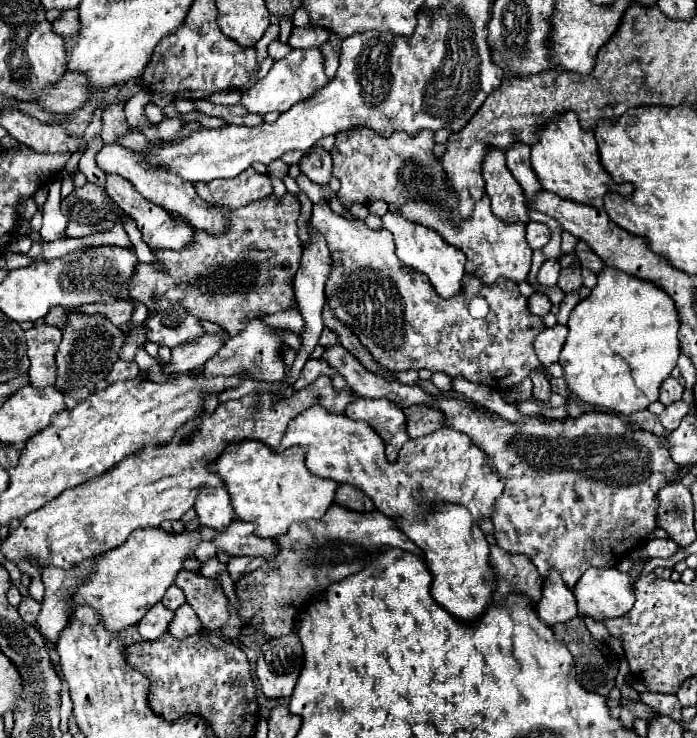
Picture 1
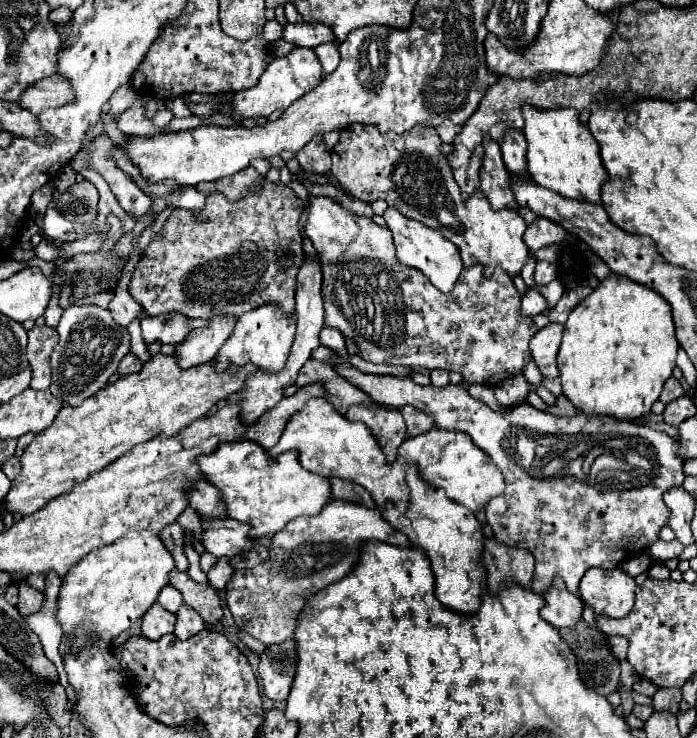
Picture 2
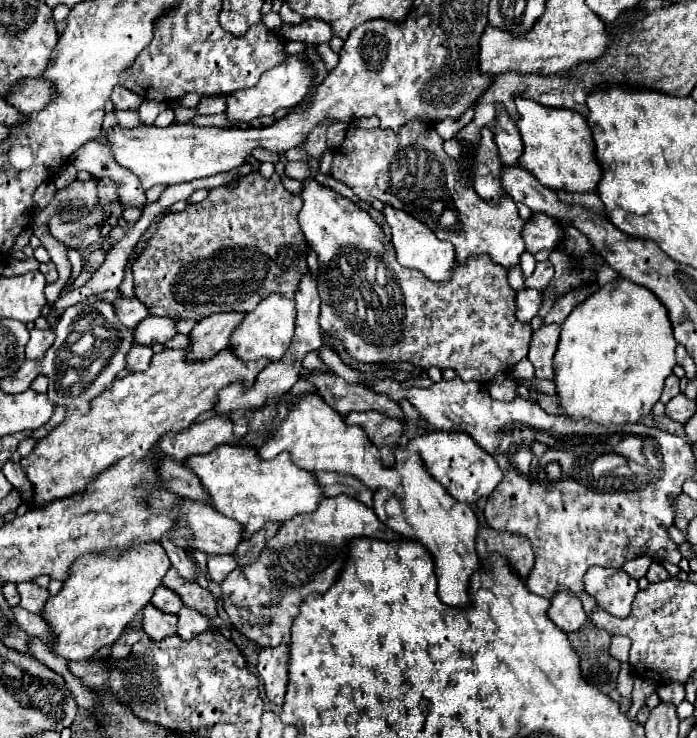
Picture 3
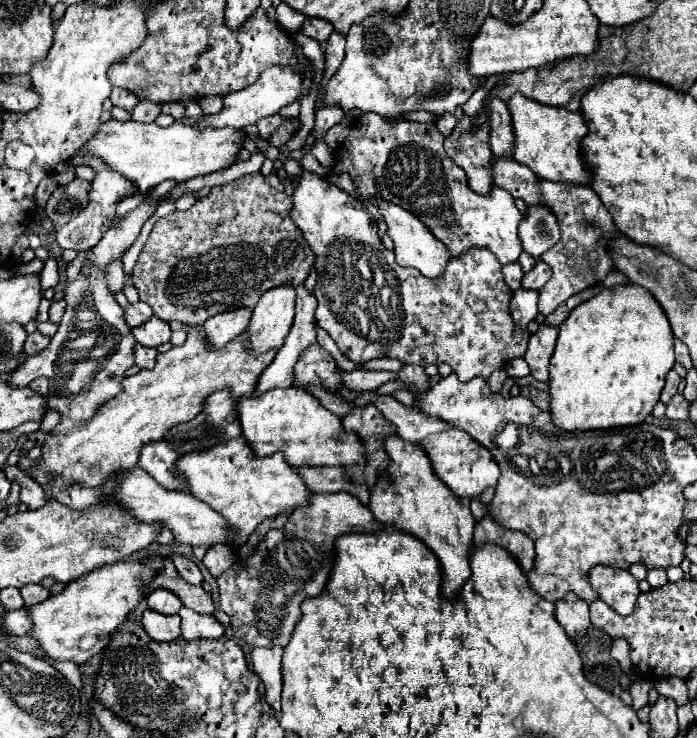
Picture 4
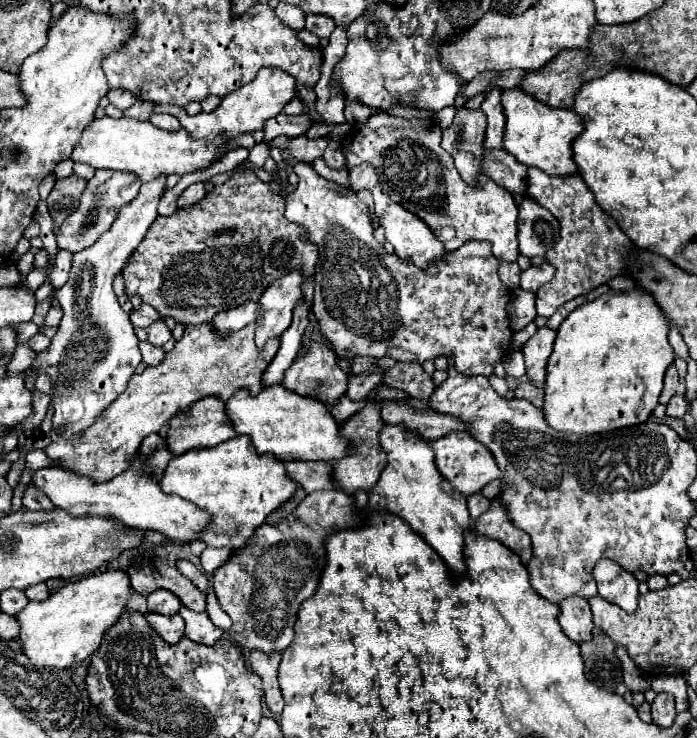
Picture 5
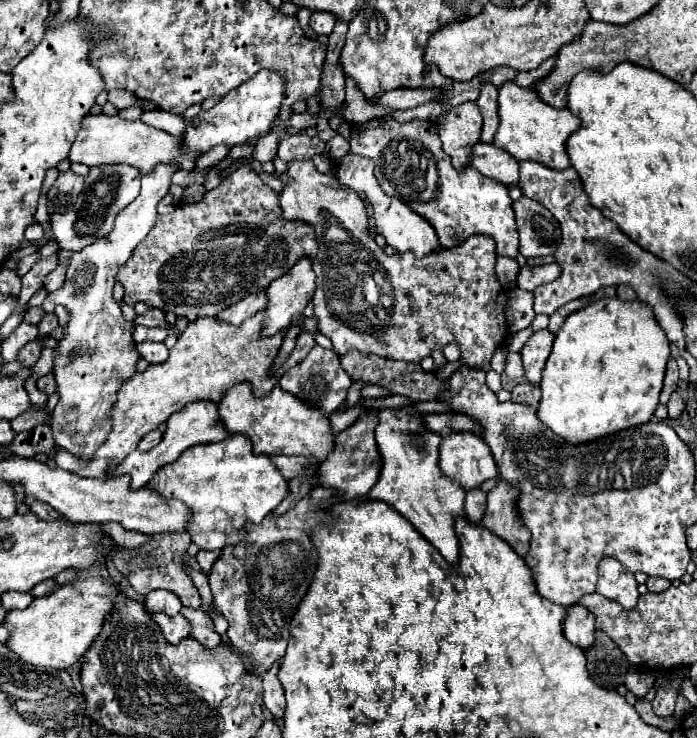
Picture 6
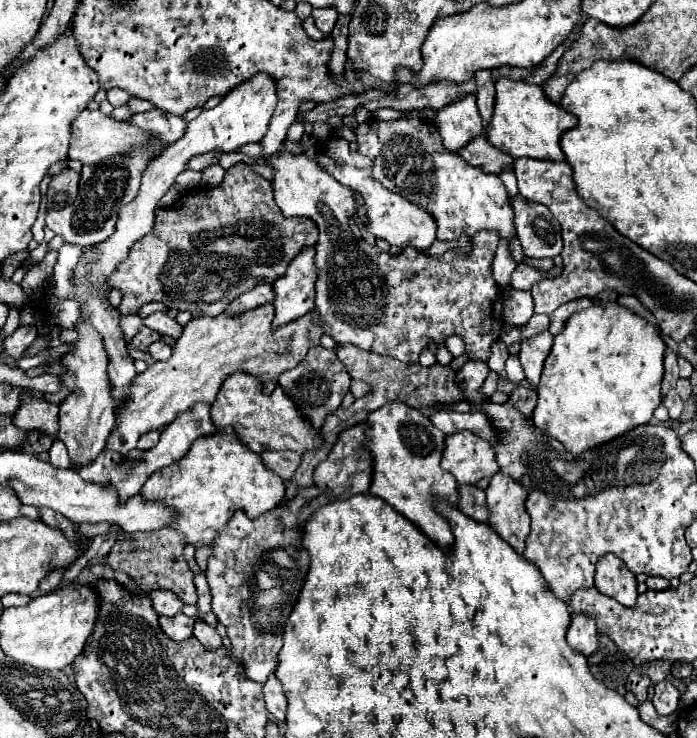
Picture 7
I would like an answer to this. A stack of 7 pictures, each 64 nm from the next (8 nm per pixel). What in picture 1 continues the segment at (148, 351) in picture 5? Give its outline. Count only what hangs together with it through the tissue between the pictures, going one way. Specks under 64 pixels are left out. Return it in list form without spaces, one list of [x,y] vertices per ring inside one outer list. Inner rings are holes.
[[[118,360],[118,362],[112,366],[112,370],[108,372],[106,382],[112,384],[112,382],[118,382],[118,380],[134,380],[138,374],[140,374],[140,368],[138,368],[136,362],[128,364],[126,360]]]

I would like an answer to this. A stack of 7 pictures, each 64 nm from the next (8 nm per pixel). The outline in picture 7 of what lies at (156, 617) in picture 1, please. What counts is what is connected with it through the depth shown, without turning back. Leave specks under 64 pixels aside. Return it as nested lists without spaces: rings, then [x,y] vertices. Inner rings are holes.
[[[178,612],[178,614],[172,616],[172,618],[160,616],[158,620],[160,620],[160,628],[164,630],[164,634],[166,634],[170,640],[174,640],[174,642],[182,642],[182,640],[186,640],[186,638],[192,636],[194,618],[182,614],[182,612]]]

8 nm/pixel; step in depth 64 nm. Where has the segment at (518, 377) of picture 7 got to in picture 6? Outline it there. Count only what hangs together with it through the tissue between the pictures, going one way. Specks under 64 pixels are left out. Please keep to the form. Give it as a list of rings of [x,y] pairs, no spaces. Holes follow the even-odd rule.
[[[508,352],[506,358],[506,370],[504,370],[510,378],[522,378],[524,376],[524,368],[522,368],[522,356],[518,352]]]

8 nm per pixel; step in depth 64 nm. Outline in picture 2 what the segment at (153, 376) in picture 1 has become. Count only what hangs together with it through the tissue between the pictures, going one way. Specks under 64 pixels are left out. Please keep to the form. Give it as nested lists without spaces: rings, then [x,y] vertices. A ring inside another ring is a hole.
[[[142,310],[142,312],[136,316],[136,320],[128,326],[128,332],[130,332],[131,336],[130,351],[133,352],[143,364],[151,358],[141,334],[140,322],[144,316],[146,316],[146,312]]]

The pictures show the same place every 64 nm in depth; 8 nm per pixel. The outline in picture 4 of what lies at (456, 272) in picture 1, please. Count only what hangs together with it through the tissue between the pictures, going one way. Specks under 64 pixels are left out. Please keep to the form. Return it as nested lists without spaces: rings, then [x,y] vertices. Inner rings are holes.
[[[378,198],[378,212],[384,216],[384,220],[388,224],[388,234],[392,238],[392,242],[396,244],[394,252],[396,252],[396,262],[400,266],[416,268],[416,270],[420,270],[428,278],[438,278],[438,276],[444,274],[446,264],[452,258],[446,244],[436,240],[436,236],[432,236],[432,232],[420,220],[416,220],[416,216],[412,216],[408,210],[404,210],[400,206],[388,204],[388,202]]]

